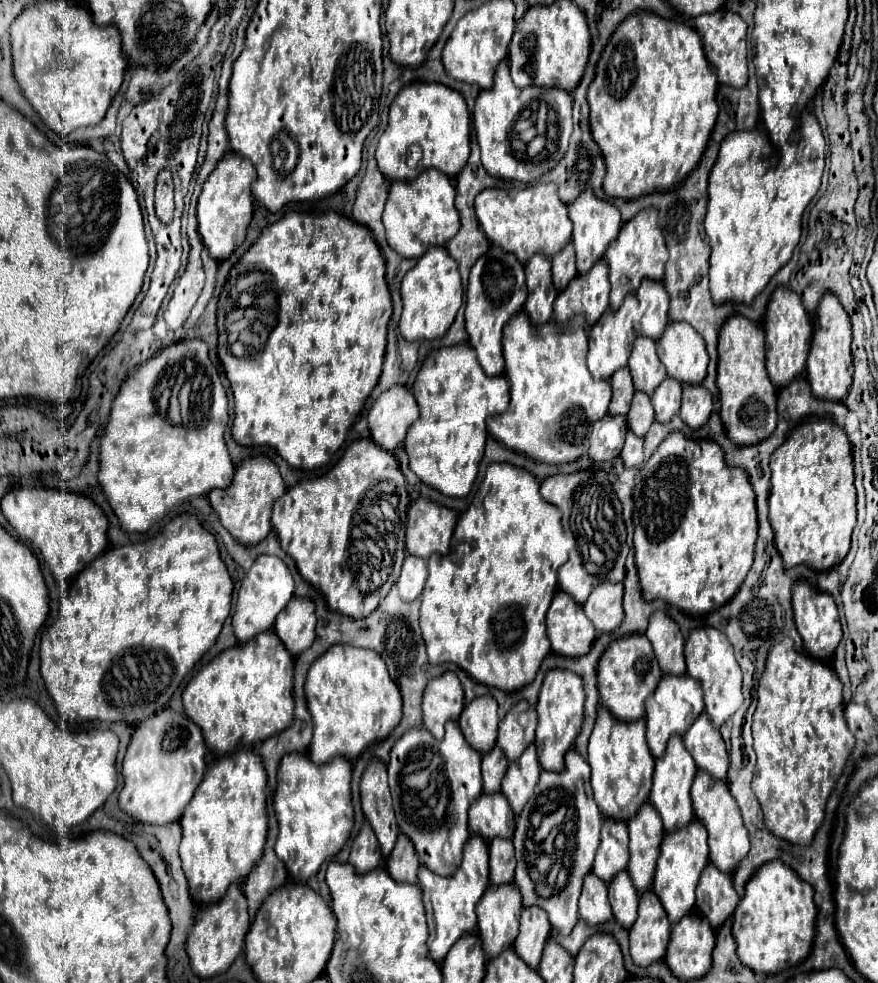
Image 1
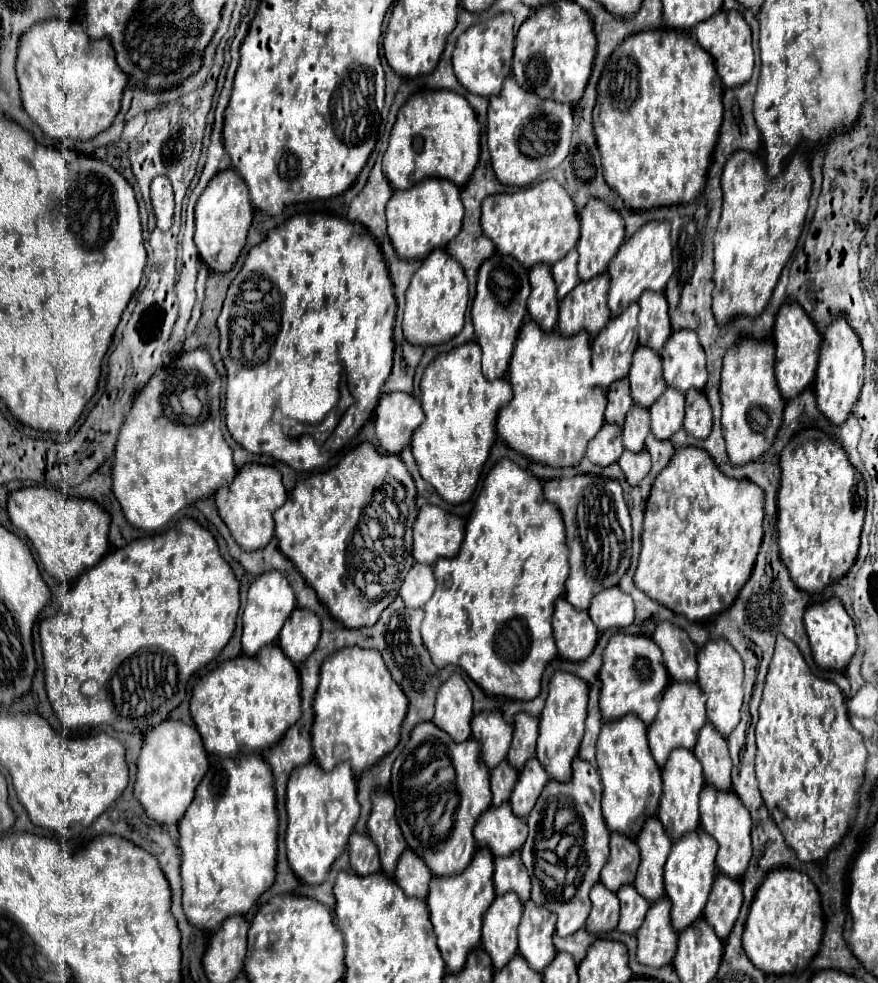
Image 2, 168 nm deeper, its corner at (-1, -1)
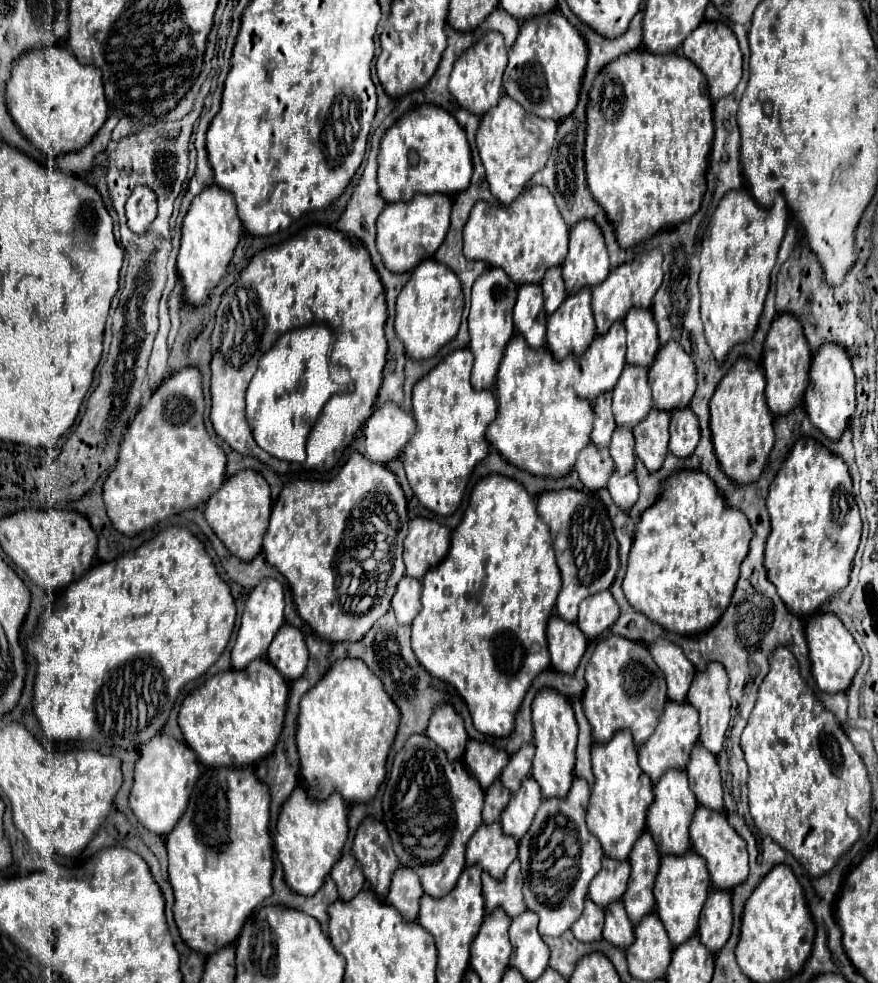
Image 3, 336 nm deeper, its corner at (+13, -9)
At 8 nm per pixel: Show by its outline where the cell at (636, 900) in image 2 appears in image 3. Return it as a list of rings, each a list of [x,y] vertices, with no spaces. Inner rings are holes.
[[[612,902],[604,908],[606,912],[606,924],[604,924],[604,940],[618,948],[630,946],[634,940],[634,926],[628,920],[628,914],[622,906],[622,902]]]

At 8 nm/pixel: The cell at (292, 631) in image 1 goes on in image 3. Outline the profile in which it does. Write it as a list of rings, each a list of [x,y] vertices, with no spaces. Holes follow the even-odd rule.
[[[282,624],[268,648],[268,660],[286,680],[300,678],[308,664],[308,648],[302,632],[292,624]]]

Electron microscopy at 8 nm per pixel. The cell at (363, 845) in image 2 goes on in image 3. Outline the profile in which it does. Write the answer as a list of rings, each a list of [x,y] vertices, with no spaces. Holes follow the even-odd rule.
[[[344,852],[340,856],[340,860],[334,864],[330,876],[336,882],[338,894],[344,902],[354,898],[354,894],[358,894],[364,888],[364,882],[366,882],[360,864],[356,862],[356,858],[350,852]]]

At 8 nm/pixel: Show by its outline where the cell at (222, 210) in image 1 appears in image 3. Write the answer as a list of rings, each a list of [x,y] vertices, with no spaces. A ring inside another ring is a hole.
[[[216,184],[202,190],[202,194],[194,198],[188,214],[184,216],[182,232],[184,232],[184,238],[182,238],[182,246],[178,252],[176,268],[184,284],[186,302],[198,306],[208,298],[214,286],[228,272],[228,264],[232,260],[234,248],[242,234],[242,222],[236,214],[234,196]]]

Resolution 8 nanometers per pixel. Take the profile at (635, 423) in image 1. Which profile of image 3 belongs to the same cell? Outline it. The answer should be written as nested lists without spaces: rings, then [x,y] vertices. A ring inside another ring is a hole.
[[[618,426],[612,434],[610,456],[620,474],[630,474],[634,470],[634,436],[626,426]]]

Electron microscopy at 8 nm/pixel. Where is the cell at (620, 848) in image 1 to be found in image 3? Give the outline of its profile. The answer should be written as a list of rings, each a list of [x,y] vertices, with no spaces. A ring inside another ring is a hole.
[[[604,856],[602,870],[590,882],[588,898],[602,908],[614,900],[622,900],[628,878],[630,878],[630,864],[626,860],[614,860],[610,856]]]

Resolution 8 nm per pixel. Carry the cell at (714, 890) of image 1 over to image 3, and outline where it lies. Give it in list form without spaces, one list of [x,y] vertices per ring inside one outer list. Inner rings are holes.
[[[710,890],[698,922],[698,938],[710,950],[718,952],[732,930],[732,900],[726,890]]]

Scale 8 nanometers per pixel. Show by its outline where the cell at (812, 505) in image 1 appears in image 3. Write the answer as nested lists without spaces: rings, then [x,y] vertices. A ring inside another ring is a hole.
[[[800,438],[770,484],[768,512],[772,524],[772,532],[766,542],[766,560],[764,560],[768,578],[776,586],[778,596],[782,598],[782,602],[786,602],[790,612],[808,616],[848,584],[852,558],[860,542],[862,522],[860,522],[858,506],[854,502],[852,478],[848,466],[840,456],[836,456],[816,440]]]

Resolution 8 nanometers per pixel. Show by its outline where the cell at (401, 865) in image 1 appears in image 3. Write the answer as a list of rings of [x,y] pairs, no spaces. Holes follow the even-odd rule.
[[[400,866],[390,882],[390,890],[386,894],[386,902],[390,902],[390,906],[396,906],[396,910],[408,918],[408,922],[416,922],[418,916],[418,900],[422,898],[424,890],[420,886],[418,876],[414,874],[414,870]]]

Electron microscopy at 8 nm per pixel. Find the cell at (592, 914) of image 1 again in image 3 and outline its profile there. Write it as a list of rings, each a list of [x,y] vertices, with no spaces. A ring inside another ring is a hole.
[[[586,898],[582,916],[572,924],[572,934],[580,942],[596,942],[602,940],[602,926],[604,926],[604,908],[596,906],[590,898]]]

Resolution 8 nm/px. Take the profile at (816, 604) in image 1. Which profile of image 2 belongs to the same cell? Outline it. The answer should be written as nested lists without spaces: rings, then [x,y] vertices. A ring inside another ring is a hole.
[[[830,598],[826,602],[814,604],[806,610],[804,624],[806,624],[806,632],[810,638],[810,646],[812,646],[812,654],[814,654],[816,664],[822,668],[844,672],[846,666],[850,664],[852,656],[856,654],[856,648],[858,648],[856,626],[854,626],[854,620],[848,616],[844,604],[838,598]]]

